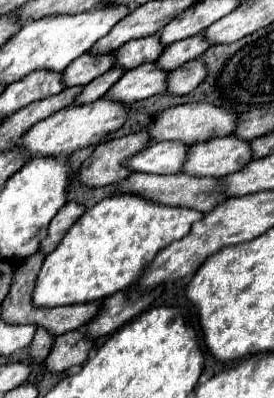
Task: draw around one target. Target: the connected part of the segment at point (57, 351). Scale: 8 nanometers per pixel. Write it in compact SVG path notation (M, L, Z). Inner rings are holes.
M67 332L55 338L55 344L45 360L45 368L49 372L65 372L71 366L83 364L91 350L93 342L83 336L83 332Z

